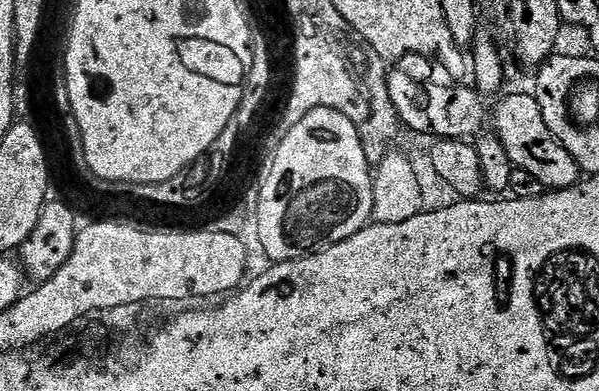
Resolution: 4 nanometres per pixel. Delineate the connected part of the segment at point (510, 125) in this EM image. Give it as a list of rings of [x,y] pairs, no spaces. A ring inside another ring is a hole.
[[[532,93],[507,94],[500,99],[502,102],[493,114],[492,129],[503,144],[507,156],[513,161],[514,167],[531,172],[549,192],[578,185],[582,181],[583,172],[575,164],[571,152],[567,152],[567,148],[563,148],[563,144],[559,144],[559,140],[551,136],[551,128],[547,128],[547,120],[543,120],[543,112],[536,97]]]

